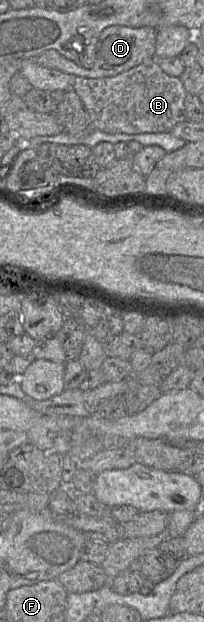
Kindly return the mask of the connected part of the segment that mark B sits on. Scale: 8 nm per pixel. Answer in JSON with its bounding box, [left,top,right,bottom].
[72,57,186,135]

